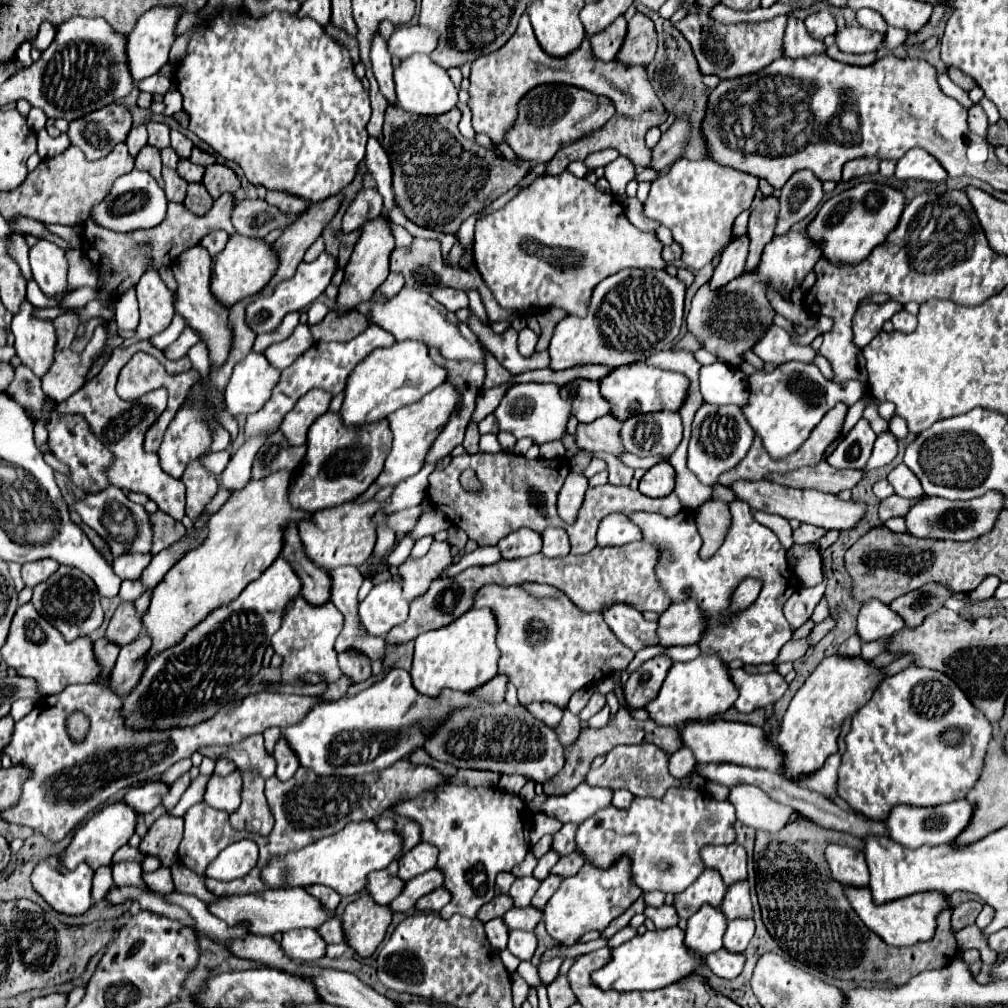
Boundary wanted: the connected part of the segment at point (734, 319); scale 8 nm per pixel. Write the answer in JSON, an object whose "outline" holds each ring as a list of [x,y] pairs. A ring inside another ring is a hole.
{"outline":[[[804,231],[774,237],[764,247],[760,267],[756,267],[756,271],[746,271],[720,289],[712,289],[710,281],[698,289],[688,313],[688,331],[700,341],[702,349],[716,355],[718,361],[740,367],[744,363],[744,353],[752,351],[752,347],[760,341],[760,335],[774,325],[776,311],[772,311],[772,305],[768,303],[768,287],[772,285],[782,297],[790,295],[794,287],[802,285],[818,259],[820,249],[804,235]]]}

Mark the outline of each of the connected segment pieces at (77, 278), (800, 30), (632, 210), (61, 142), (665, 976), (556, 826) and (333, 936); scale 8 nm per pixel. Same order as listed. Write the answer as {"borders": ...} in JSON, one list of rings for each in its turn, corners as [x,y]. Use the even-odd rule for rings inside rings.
{"borders":[[[[71,249],[65,252],[68,260],[67,280],[71,288],[78,289],[90,286],[94,291],[99,291],[97,286],[98,274],[96,267],[90,263],[80,249]]],[[[790,15],[786,35],[784,35],[784,55],[786,57],[808,57],[808,55],[824,53],[824,51],[826,51],[824,41],[812,39],[804,23]]],[[[637,197],[624,199],[622,205],[624,207],[624,212],[628,215],[628,219],[630,219],[632,225],[636,225],[638,229],[642,229],[642,231],[656,231],[656,229],[660,227],[660,223],[656,223],[656,221],[652,221],[652,219],[646,219],[646,215],[644,215],[643,211],[643,204]]],[[[44,128],[37,132],[36,135],[37,153],[41,159],[49,159],[59,155],[70,146],[70,139],[68,135],[64,133],[56,138],[52,138]]],[[[680,927],[654,929],[646,931],[644,935],[636,935],[628,943],[612,949],[612,959],[602,969],[592,973],[592,981],[600,989],[616,989],[616,991],[660,989],[690,975],[702,963],[704,959],[696,959],[696,955],[692,955],[692,951],[684,947],[684,929]]],[[[542,813],[534,817],[534,827],[530,831],[530,844],[535,845],[544,835],[554,835],[560,830],[562,823]]],[[[338,917],[328,919],[322,927],[318,927],[318,933],[322,935],[322,939],[326,943],[346,943],[344,929],[342,929],[342,921]]]]}

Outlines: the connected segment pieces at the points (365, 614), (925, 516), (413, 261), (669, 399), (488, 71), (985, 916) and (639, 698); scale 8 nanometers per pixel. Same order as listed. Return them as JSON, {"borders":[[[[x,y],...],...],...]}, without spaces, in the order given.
{"borders":[[[[382,581],[372,587],[368,597],[358,607],[360,621],[370,635],[386,637],[386,633],[406,621],[408,601],[402,595],[398,581]]],[[[988,491],[988,495],[976,497],[972,501],[950,501],[950,499],[940,499],[940,497],[924,497],[906,515],[908,533],[912,533],[914,537],[932,537],[932,539],[958,539],[958,541],[976,539],[992,531],[1000,511],[1004,509],[1004,499],[1006,495],[1000,495],[998,491]]],[[[416,239],[410,249],[394,249],[392,255],[390,255],[390,271],[396,271],[396,273],[404,275],[408,289],[426,289],[426,291],[432,291],[434,287],[444,285],[444,287],[456,287],[456,289],[466,291],[466,289],[474,287],[474,289],[480,291],[480,297],[482,297],[482,301],[486,305],[486,313],[488,313],[490,321],[506,321],[506,319],[514,317],[512,311],[500,307],[494,301],[492,293],[488,291],[486,283],[482,283],[480,275],[464,275],[464,271],[458,271],[458,269],[454,269],[454,267],[450,267],[450,265],[444,263],[438,239]]],[[[636,363],[630,367],[616,367],[608,377],[600,381],[602,395],[614,405],[614,415],[618,419],[628,419],[640,413],[654,411],[678,411],[690,393],[690,379],[682,373],[664,371],[646,363]]],[[[528,13],[520,17],[516,33],[508,39],[508,43],[490,55],[480,55],[472,63],[470,73],[470,109],[472,109],[472,127],[476,133],[488,135],[496,145],[506,143],[504,133],[516,121],[516,111],[520,97],[524,97],[530,89],[542,83],[572,83],[596,95],[606,95],[614,101],[616,113],[620,115],[642,115],[642,113],[666,113],[660,103],[656,91],[652,91],[652,83],[648,83],[646,67],[620,67],[620,63],[600,61],[592,55],[590,41],[584,39],[582,45],[566,57],[548,55],[534,37]]],[[[984,904],[982,911],[979,913],[978,917],[976,918],[975,924],[980,929],[987,927],[991,923],[994,917],[994,913],[995,910],[991,906]]],[[[658,655],[650,661],[642,663],[636,671],[632,671],[628,681],[624,683],[624,699],[626,699],[628,707],[642,709],[652,699],[656,699],[670,665],[672,665],[672,661],[668,657]]]]}

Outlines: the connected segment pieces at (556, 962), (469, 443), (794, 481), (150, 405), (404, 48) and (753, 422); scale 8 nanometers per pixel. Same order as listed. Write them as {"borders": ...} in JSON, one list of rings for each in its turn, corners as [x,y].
{"borders":[[[[556,957],[556,959],[552,959],[552,961],[544,963],[544,965],[540,965],[540,967],[538,967],[538,971],[540,971],[540,979],[542,979],[546,985],[550,985],[550,983],[554,981],[554,977],[558,975],[560,965],[562,965],[562,959],[560,959],[560,957]]],[[[470,423],[468,429],[466,429],[466,437],[464,437],[464,447],[468,453],[478,453],[478,439],[480,439],[480,433],[478,433],[478,425],[476,423]]],[[[826,461],[818,463],[816,467],[804,467],[792,471],[788,475],[770,475],[768,479],[786,487],[800,487],[800,489],[816,489],[824,493],[838,493],[842,489],[852,489],[860,479],[862,471],[856,469],[836,469]]],[[[144,339],[144,341],[138,341],[130,347],[116,347],[112,351],[112,355],[104,367],[100,369],[98,375],[94,375],[92,379],[88,379],[72,397],[68,397],[66,401],[62,401],[58,405],[58,409],[62,413],[80,413],[86,417],[90,429],[98,435],[98,439],[110,447],[110,451],[116,455],[116,461],[114,461],[114,467],[110,469],[108,477],[110,481],[120,487],[120,489],[130,489],[130,491],[140,491],[140,493],[146,493],[152,501],[158,503],[158,507],[172,515],[176,521],[182,521],[184,517],[184,507],[186,507],[186,485],[182,483],[182,479],[172,479],[172,475],[168,475],[162,467],[160,467],[160,461],[158,461],[158,455],[154,453],[146,453],[144,447],[142,447],[142,441],[144,441],[144,433],[148,431],[148,427],[158,419],[158,415],[166,409],[166,401],[168,401],[168,391],[164,387],[160,389],[154,389],[146,395],[142,395],[140,399],[134,399],[134,401],[124,401],[118,397],[116,393],[116,381],[118,381],[118,373],[120,369],[128,363],[130,357],[136,353],[136,351],[146,351],[150,355],[154,355],[158,361],[164,361],[164,367],[168,373],[184,373],[188,371],[192,365],[190,365],[190,359],[188,357],[182,357],[178,361],[170,361],[170,359],[164,359],[164,353],[154,347],[150,343],[150,339]]],[[[400,25],[388,39],[390,55],[406,59],[414,53],[430,53],[436,47],[436,33],[422,25]]],[[[788,361],[780,363],[774,371],[756,371],[748,377],[750,397],[748,403],[742,405],[744,417],[748,419],[752,431],[762,439],[764,449],[774,461],[786,459],[792,455],[810,435],[810,431],[820,423],[826,411],[830,411],[836,403],[854,405],[868,389],[866,383],[846,381],[832,383],[828,381],[814,363]]]]}

